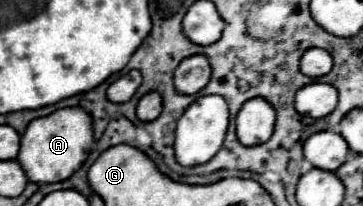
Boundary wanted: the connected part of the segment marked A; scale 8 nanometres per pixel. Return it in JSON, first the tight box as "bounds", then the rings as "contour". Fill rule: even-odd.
{"bounds":[17,107,93,183],"contour":[[[81,107],[59,109],[47,117],[39,117],[29,123],[21,137],[21,149],[17,161],[33,183],[57,183],[71,177],[87,159],[93,145],[91,117]]]}

